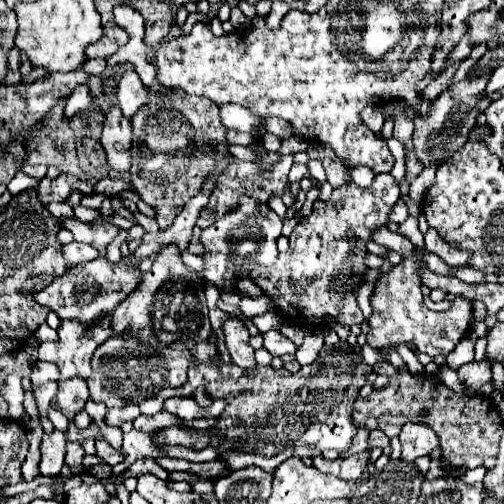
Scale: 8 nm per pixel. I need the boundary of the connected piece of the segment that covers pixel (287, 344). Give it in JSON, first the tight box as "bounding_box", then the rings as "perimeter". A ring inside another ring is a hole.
{"bounding_box":[265,331,297,357],"perimeter":[[[267,331],[265,333],[265,349],[271,355],[281,357],[281,355],[289,355],[289,353],[295,355],[297,345],[291,339],[287,339],[283,333],[279,333],[279,331]]]}

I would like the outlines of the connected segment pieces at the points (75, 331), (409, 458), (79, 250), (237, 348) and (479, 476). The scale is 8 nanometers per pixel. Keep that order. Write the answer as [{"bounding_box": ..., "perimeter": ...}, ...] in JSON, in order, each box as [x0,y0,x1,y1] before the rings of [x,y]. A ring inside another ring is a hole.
[{"bounding_box":[39,315,117,379],"perimeter":[[[105,315],[103,319],[99,319],[99,323],[91,325],[91,331],[87,331],[87,323],[79,323],[79,319],[63,319],[59,325],[59,339],[53,343],[41,343],[39,345],[39,359],[41,361],[51,361],[59,367],[61,371],[61,379],[67,379],[71,375],[83,375],[85,379],[91,375],[91,355],[93,351],[107,341],[109,337],[115,337],[117,331],[111,327],[111,317]]]},{"bounding_box":[401,423,439,463],"perimeter":[[[405,423],[401,429],[401,461],[403,463],[413,463],[417,457],[429,455],[435,447],[439,447],[439,437],[431,427],[423,423]]]},{"bounding_box":[63,241,99,267],"perimeter":[[[73,241],[69,245],[63,245],[63,255],[65,255],[65,259],[69,259],[69,265],[75,267],[75,263],[87,263],[91,259],[97,259],[99,251],[93,245]]]},{"bounding_box":[223,317,255,371],"perimeter":[[[237,317],[227,319],[223,323],[223,331],[225,331],[225,341],[227,341],[227,349],[233,357],[233,363],[243,367],[245,371],[255,371],[255,349],[249,345],[249,331],[245,327],[245,323]]]},{"bounding_box":[458,466,487,484],"perimeter":[[[484,466],[477,467],[473,470],[468,470],[466,475],[458,477],[468,484],[483,482],[485,476],[487,474],[487,469]]]}]

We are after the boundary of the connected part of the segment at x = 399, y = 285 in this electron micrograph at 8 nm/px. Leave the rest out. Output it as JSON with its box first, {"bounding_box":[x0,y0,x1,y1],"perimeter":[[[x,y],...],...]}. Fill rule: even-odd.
{"bounding_box":[367,247,473,357],"perimeter":[[[415,247],[415,253],[411,257],[405,257],[399,265],[391,267],[387,273],[379,275],[375,291],[371,295],[371,307],[373,315],[369,319],[369,333],[367,333],[367,343],[371,347],[389,347],[397,343],[415,343],[421,353],[427,353],[431,357],[435,355],[447,355],[455,349],[459,339],[465,335],[465,331],[471,325],[473,319],[473,303],[471,299],[457,295],[451,301],[451,309],[435,313],[429,311],[423,293],[421,293],[421,279],[419,279],[419,269],[425,267],[425,255],[427,249]]]}

